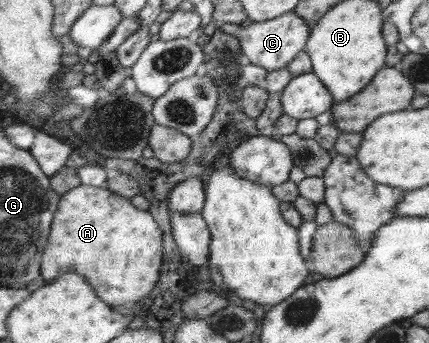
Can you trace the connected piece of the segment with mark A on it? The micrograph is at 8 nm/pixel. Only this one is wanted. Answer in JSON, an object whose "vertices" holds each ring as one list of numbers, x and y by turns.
{"vertices":[[85,185,69,191,62,197,61,207,57,211,57,223,53,225,53,235,49,241,49,251,45,251,45,267,43,277,53,281,69,271,77,271,89,277,95,291,101,293,101,299,111,303,114,307,123,305,129,307,141,302,157,288,161,271,165,265,163,260,163,231,156,216,150,210,139,209,131,203,131,199,107,186,97,187]]}

